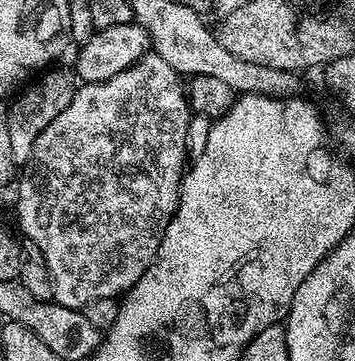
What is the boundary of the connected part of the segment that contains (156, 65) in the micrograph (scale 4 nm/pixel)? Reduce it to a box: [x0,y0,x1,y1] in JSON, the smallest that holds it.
[16,51,191,310]

